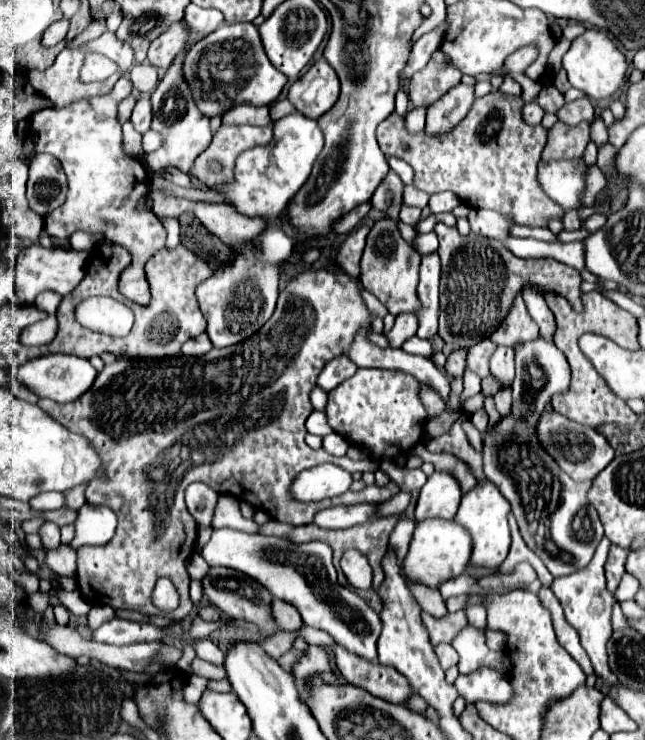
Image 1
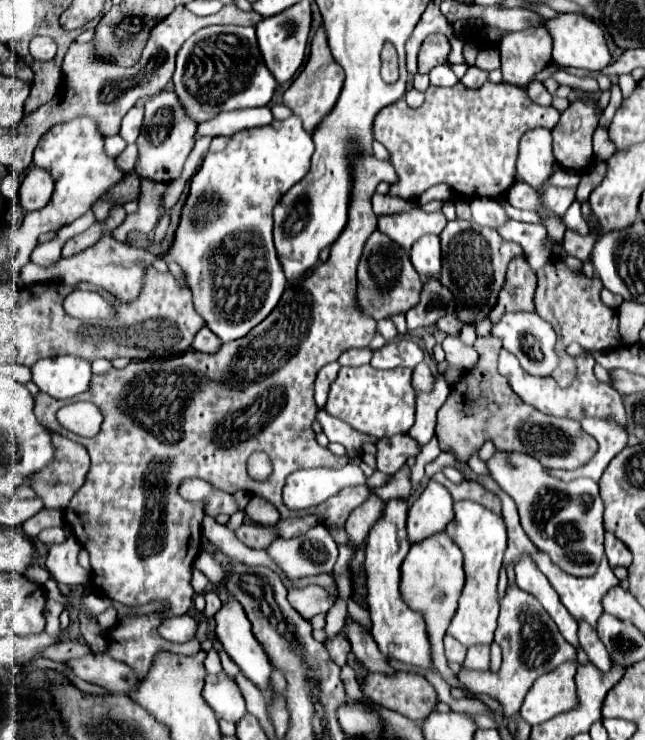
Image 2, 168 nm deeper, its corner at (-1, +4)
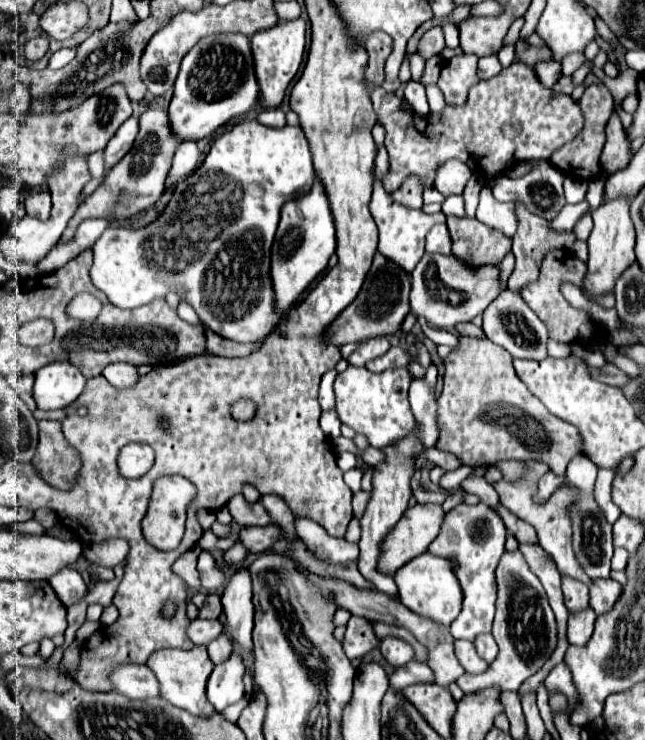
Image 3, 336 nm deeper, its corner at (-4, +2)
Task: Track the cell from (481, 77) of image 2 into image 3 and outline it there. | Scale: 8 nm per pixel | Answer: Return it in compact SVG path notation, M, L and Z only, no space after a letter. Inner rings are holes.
M489 55L489 57L481 57L479 59L479 71L477 71L479 79L491 79L499 71L501 71L501 65L499 65L497 55Z

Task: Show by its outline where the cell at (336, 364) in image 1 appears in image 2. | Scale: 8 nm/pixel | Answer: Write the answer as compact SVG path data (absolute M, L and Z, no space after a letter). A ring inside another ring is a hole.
M348 349L344 351L340 357L338 357L338 363L344 367L360 367L360 365L366 365L370 363L370 357L372 357L372 351L370 349Z

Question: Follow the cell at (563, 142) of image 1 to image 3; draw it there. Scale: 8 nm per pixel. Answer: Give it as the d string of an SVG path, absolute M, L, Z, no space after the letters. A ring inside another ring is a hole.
M593 83L585 89L585 93L579 101L581 101L581 109L583 109L583 115L585 115L585 127L571 143L567 143L565 147L561 147L559 151L555 151L551 155L551 163L555 167L559 167L569 177L593 179L601 171L599 157L601 157L601 151L603 151L603 145L605 145L605 125L607 125L607 121L613 113L613 99L611 99L609 89L603 83L599 83L599 85Z

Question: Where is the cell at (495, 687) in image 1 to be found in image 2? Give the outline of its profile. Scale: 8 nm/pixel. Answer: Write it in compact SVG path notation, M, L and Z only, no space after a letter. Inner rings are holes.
M476 645L468 649L466 661L464 661L466 669L476 669L476 671L488 671L490 669L490 645Z

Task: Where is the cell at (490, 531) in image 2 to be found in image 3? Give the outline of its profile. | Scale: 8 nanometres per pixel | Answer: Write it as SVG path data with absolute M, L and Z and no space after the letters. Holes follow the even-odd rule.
M485 503L477 505L457 505L445 513L443 527L429 547L431 555L451 559L455 567L455 577L459 579L463 591L463 609L459 617L451 623L451 635L455 639L473 641L481 633L491 633L491 623L495 615L495 567L505 551L507 529L499 519L499 513L489 509Z

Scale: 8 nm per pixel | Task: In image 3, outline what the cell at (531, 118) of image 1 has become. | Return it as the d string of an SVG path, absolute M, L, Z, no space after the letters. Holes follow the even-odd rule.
M551 57L551 59L547 59L547 63L539 63L535 67L535 71L545 87L553 87L557 83L557 79L561 77L561 63Z

